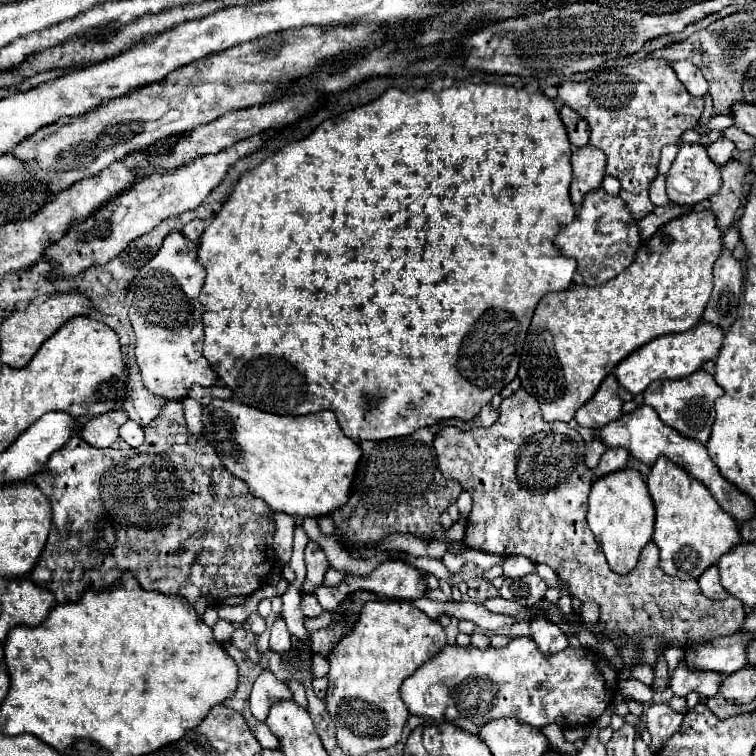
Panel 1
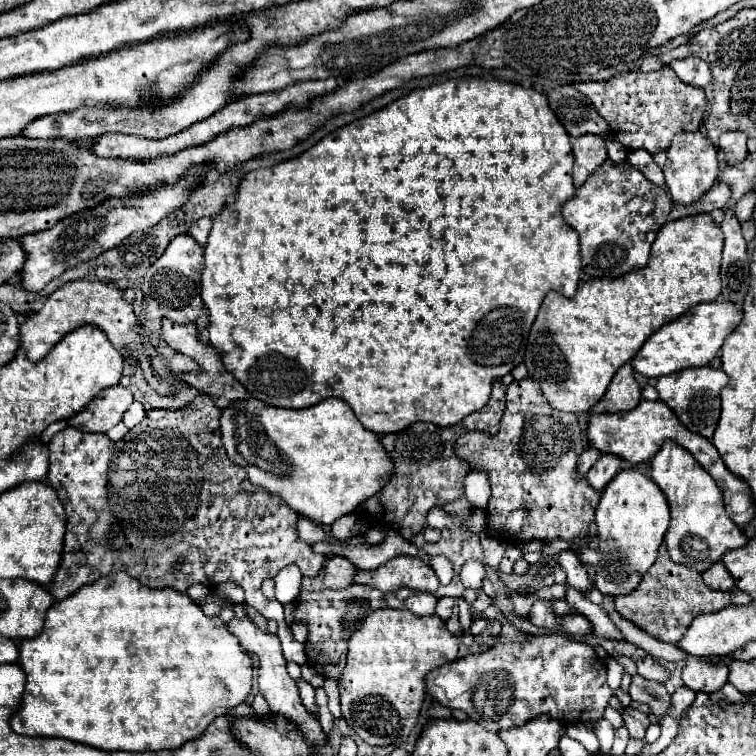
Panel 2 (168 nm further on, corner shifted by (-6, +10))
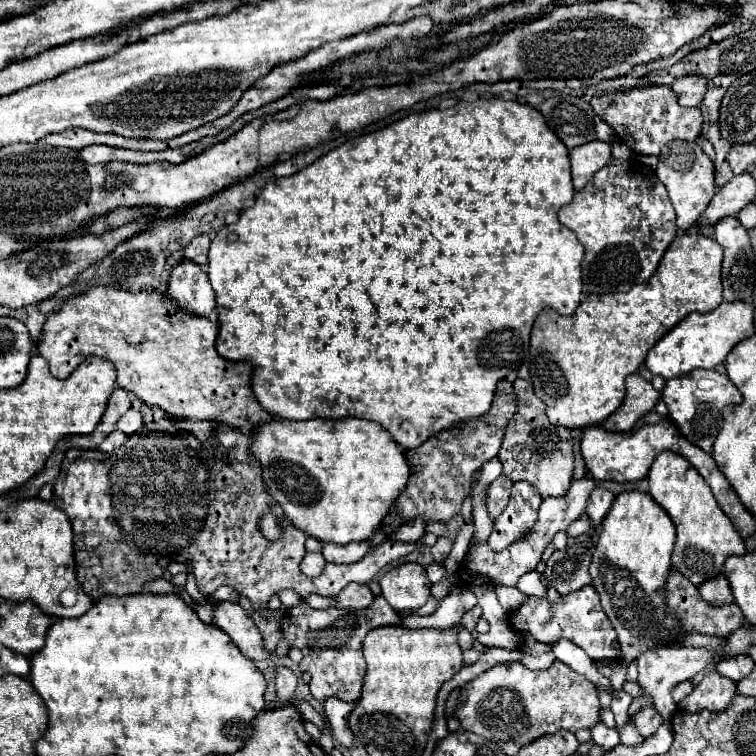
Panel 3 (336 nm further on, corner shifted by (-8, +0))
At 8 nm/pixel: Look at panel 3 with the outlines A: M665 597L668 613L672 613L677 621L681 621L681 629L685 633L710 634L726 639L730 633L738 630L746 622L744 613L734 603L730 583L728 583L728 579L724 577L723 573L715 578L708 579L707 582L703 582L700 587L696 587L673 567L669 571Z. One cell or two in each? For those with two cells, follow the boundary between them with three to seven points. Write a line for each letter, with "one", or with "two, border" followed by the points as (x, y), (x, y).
A: two, border (698, 587), (699, 595), (714, 606), (733, 602)

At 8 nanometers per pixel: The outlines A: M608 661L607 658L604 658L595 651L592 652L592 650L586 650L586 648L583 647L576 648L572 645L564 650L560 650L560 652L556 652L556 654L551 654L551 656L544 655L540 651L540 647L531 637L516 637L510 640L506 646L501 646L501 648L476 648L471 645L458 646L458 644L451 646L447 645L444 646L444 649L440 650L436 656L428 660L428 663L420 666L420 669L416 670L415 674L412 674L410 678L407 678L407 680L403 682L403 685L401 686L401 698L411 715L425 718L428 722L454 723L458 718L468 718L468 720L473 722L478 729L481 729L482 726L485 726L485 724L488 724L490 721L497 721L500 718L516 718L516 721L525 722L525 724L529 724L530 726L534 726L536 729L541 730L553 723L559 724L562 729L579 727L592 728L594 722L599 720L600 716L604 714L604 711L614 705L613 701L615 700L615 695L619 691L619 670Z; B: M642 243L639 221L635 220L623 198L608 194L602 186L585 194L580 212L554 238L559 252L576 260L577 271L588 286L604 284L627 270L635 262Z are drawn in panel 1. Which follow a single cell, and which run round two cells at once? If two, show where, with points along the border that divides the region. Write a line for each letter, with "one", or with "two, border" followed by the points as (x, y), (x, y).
A: one
B: one

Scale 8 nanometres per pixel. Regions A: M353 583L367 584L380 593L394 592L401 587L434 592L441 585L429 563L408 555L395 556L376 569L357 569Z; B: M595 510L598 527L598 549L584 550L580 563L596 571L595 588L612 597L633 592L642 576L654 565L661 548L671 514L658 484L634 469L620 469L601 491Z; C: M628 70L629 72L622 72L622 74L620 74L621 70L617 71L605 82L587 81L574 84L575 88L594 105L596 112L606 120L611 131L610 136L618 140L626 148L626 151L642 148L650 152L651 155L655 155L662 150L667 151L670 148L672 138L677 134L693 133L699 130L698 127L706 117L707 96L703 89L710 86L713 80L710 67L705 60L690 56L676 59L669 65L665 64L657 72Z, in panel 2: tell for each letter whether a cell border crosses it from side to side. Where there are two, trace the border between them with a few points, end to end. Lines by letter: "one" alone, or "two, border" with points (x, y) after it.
A: one
B: one
C: two, border (669, 64), (683, 82), (702, 89)

